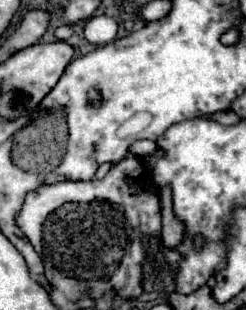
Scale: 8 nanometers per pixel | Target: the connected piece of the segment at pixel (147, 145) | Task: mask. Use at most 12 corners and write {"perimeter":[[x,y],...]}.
{"perimeter":[[138,140],[130,144],[134,156],[154,154],[162,156],[162,150],[152,140]]}

